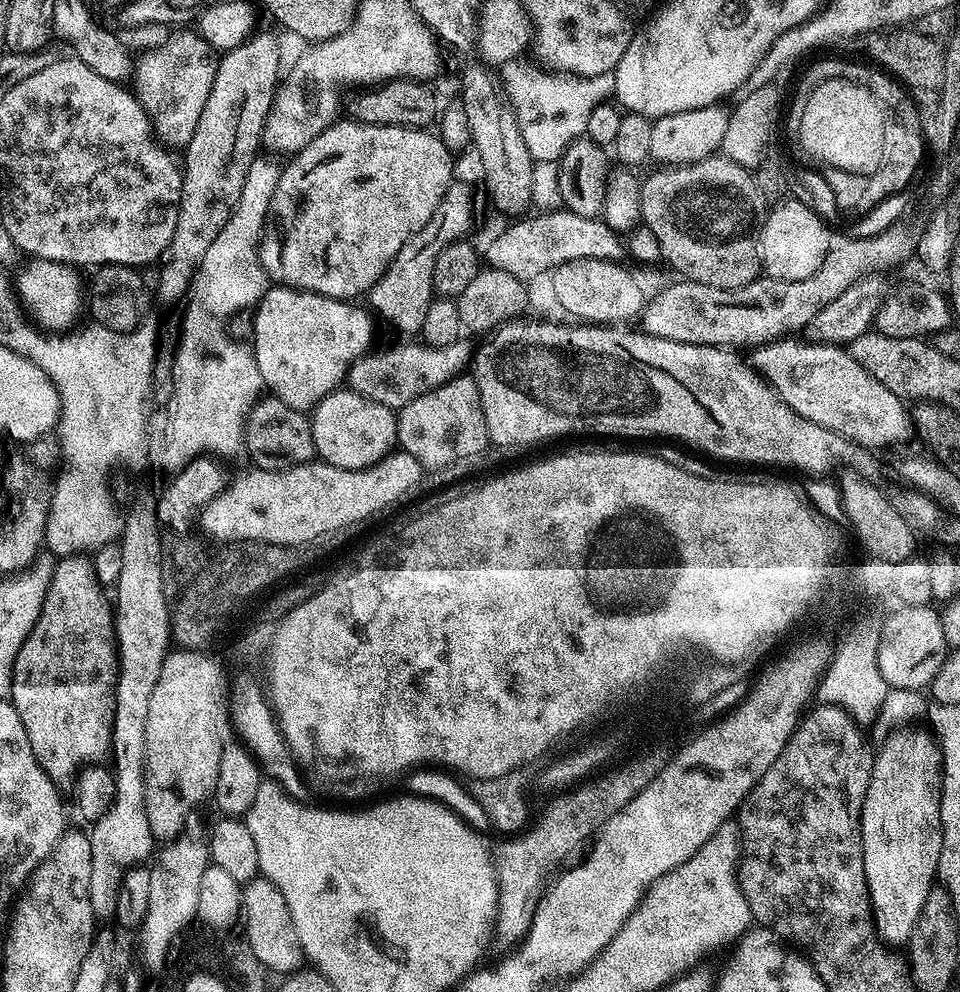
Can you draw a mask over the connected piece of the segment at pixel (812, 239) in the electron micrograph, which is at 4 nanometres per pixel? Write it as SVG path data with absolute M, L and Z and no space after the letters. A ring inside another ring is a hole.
M785 199L783 202L775 205L764 217L764 229L760 239L760 263L763 271L774 278L782 278L786 282L798 282L802 278L810 278L818 266L822 266L826 254L832 245L833 233L828 232L829 225L819 216L815 210L807 203Z

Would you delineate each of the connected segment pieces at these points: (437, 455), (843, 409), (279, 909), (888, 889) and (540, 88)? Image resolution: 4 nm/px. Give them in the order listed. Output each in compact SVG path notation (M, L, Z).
M471 375L455 376L450 382L414 398L399 409L396 418L399 447L420 463L421 469L448 468L459 460L468 460L490 448L486 430L486 414L482 414L482 398Z
M785 338L755 349L750 363L802 418L834 430L861 448L888 448L914 436L912 417L905 401L886 390L878 378L862 370L843 347Z
M263 878L251 880L243 885L242 936L248 940L255 957L262 962L269 973L284 972L291 974L305 967L302 942L298 942L298 930L294 930L294 918L290 918L290 906L282 898L282 890L274 882Z
M900 726L879 745L872 762L870 786L860 811L860 833L868 898L879 937L903 945L918 922L922 902L938 880L938 858L942 854L940 790L944 786L944 756L931 731Z
M520 58L503 65L502 92L516 113L526 150L530 150L533 161L559 161L562 153L584 136L590 110L605 103L615 93L616 78L611 72L597 76L569 76L567 72L541 70L536 66L528 68L526 61Z

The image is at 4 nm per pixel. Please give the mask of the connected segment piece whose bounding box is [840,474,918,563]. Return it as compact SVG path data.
M844 474L840 480L840 500L844 503L844 516L852 523L860 544L867 555L882 562L902 562L913 559L917 537L906 526L906 518L894 510L891 499L877 485L855 474Z

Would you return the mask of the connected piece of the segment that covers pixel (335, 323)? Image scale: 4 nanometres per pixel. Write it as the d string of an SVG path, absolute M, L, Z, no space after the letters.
M269 287L255 309L256 317L252 320L252 340L250 339L250 347L256 355L265 389L286 402L286 406L305 414L311 413L322 402L322 398L337 391L345 383L353 364L373 347L369 309L359 308L358 305L356 302L335 300L317 292L301 292L298 288Z

